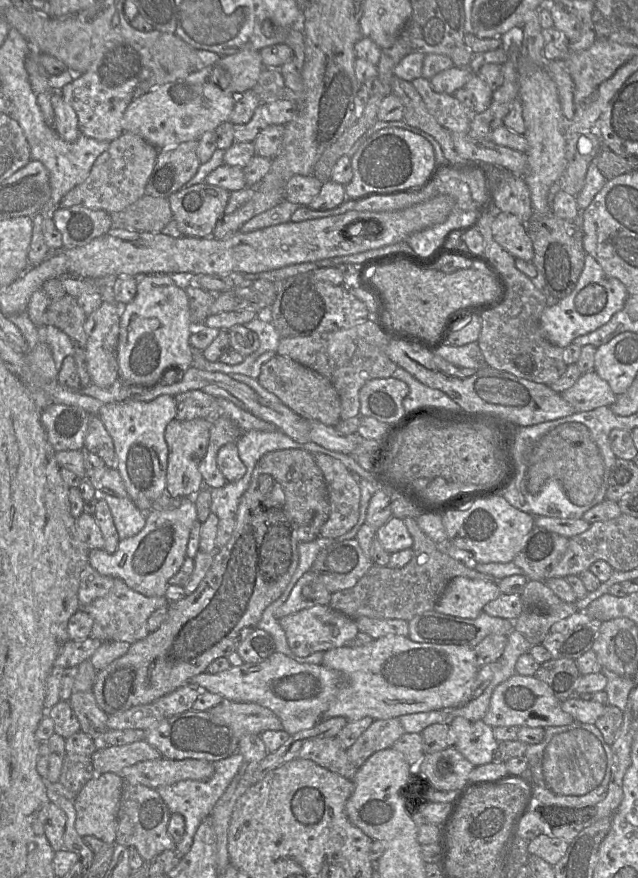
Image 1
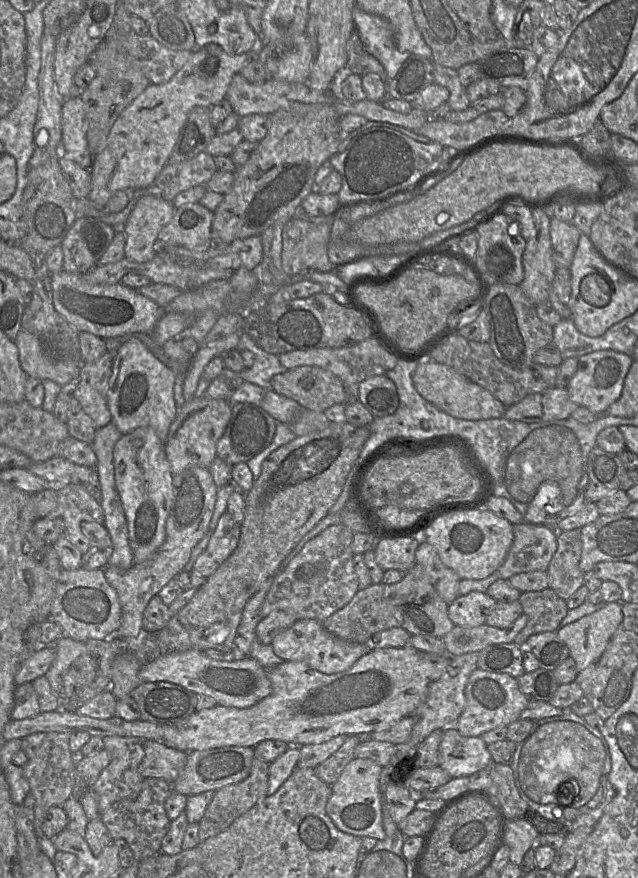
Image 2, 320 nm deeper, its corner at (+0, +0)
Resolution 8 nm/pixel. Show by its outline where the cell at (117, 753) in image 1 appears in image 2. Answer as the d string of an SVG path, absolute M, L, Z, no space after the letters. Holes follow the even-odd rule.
M144 741L145 756L139 765L144 778L159 778L172 783L184 769L188 753L166 746L162 741Z

